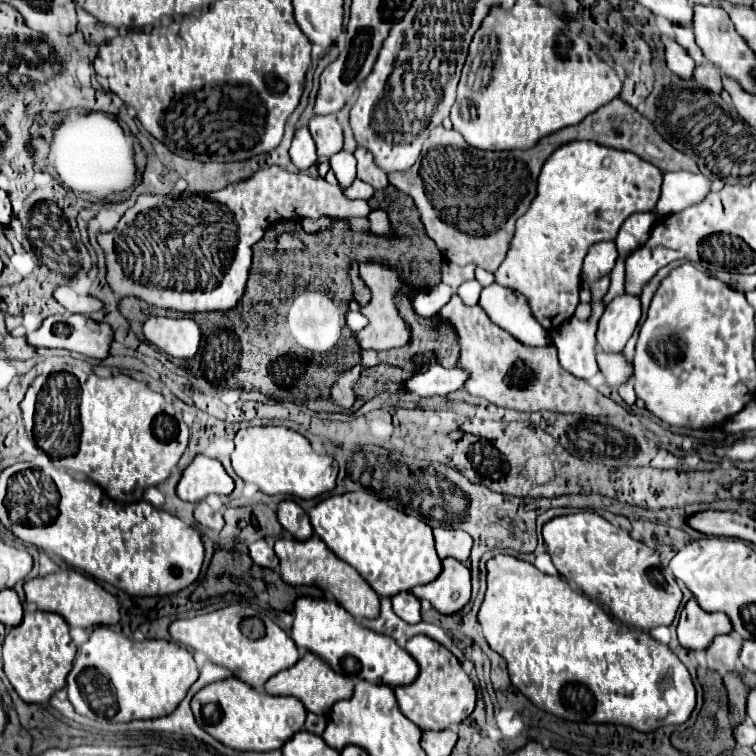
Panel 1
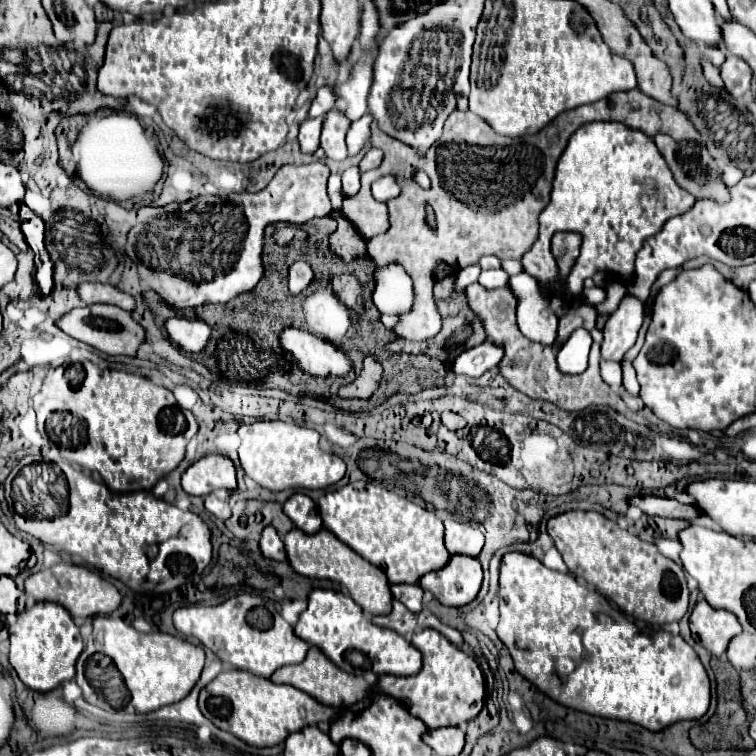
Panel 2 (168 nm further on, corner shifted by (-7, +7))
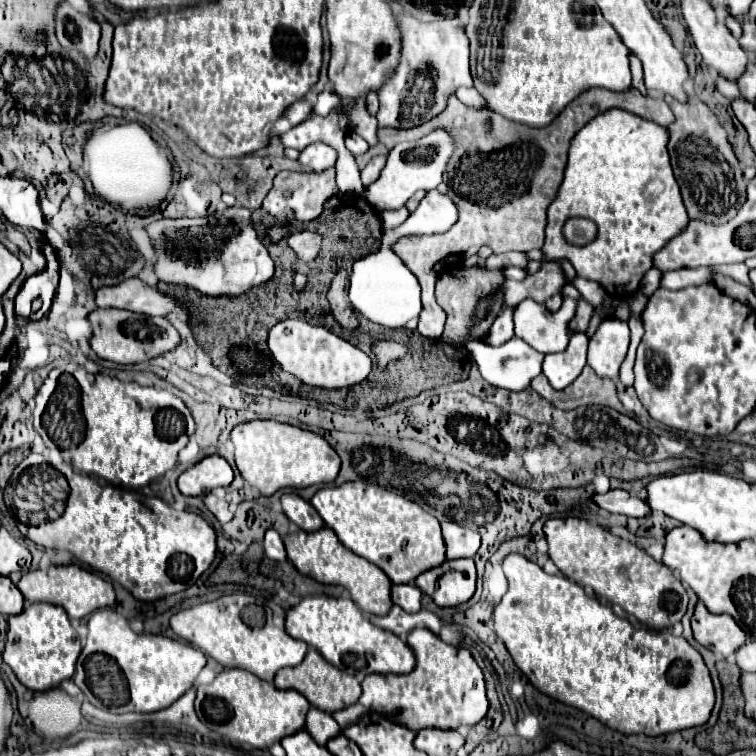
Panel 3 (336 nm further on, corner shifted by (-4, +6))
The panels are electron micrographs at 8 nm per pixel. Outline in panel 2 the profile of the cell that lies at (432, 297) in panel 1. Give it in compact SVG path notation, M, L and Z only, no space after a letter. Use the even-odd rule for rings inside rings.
M471 265L471 267L465 267L465 269L457 269L453 291L463 291L467 285L475 283L477 277L479 277L479 273L481 273L479 265Z

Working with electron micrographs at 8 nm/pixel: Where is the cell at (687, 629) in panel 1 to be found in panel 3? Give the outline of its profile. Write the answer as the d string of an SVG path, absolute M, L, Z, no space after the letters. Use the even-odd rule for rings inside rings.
M702 602L696 604L692 616L694 638L712 650L714 654L724 654L728 658L734 654L746 640L744 630L734 622L730 614L710 614Z

